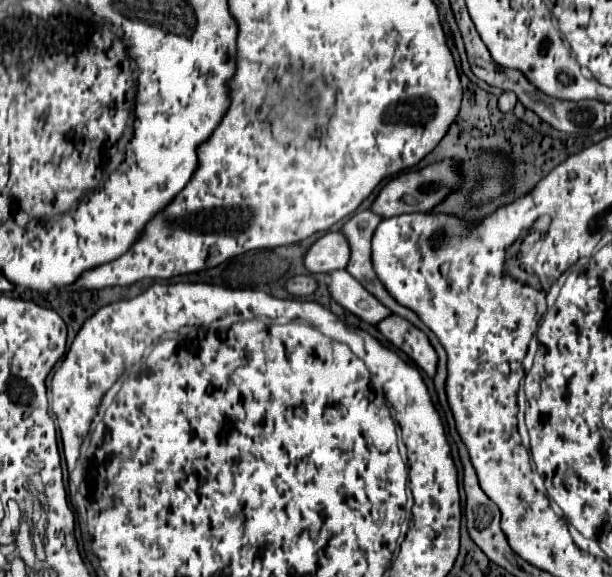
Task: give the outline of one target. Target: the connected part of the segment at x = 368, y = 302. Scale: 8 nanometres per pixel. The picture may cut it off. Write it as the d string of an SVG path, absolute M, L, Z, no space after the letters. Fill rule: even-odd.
M336 270L330 276L332 276L332 282L330 282L328 288L330 288L332 298L340 306L344 306L346 310L350 310L358 318L362 318L364 322L378 324L380 320L388 318L388 314L392 314L356 278L352 278L350 272Z

